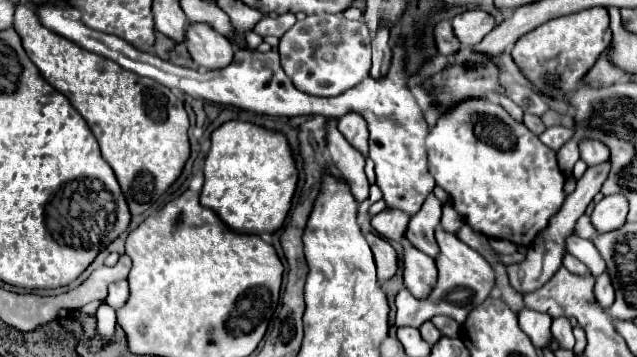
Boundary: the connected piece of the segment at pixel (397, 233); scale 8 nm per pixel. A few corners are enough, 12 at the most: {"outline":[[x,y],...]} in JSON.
{"outline":[[383,210],[371,226],[387,240],[403,242],[409,214]]}

